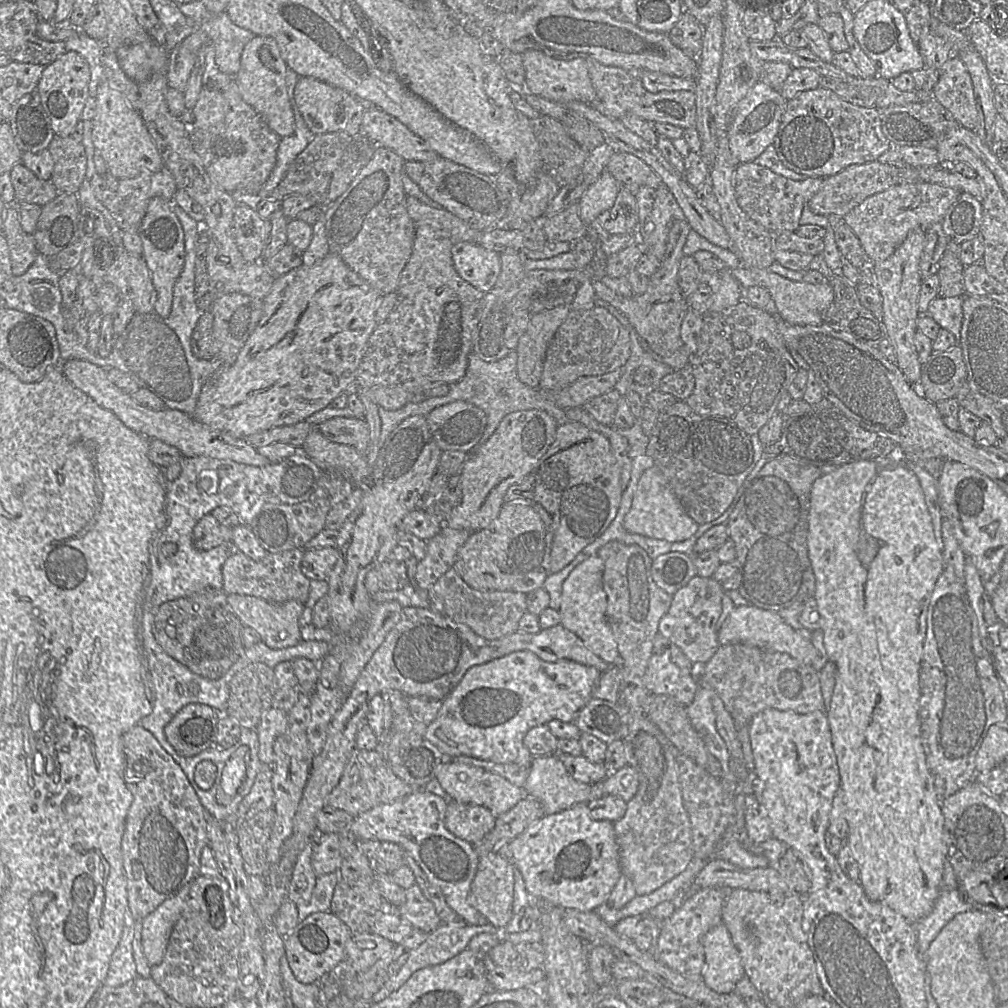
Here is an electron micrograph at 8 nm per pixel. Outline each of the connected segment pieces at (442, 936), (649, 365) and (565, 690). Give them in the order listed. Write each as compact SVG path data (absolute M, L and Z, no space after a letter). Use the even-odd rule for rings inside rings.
M441 923L438 928L428 933L426 939L419 946L409 952L409 955L400 970L372 997L373 1003L381 1002L391 993L400 988L415 971L428 966L442 964L458 955L460 952L468 948L470 940L475 935L480 933L502 935L501 930L502 929L496 929L490 923L485 923L483 925L465 924L463 926L452 926L450 924Z
M630 328L631 356L624 365L624 374L615 388L623 397L633 391L637 392L646 403L647 397L655 390L659 390L661 379L674 372L669 365L657 361L641 346L639 335Z
M515 651L484 664L472 666L442 700L436 718L426 727L426 738L446 759L466 755L495 763L517 763L530 767L533 756L523 743L527 731L553 719L574 722L580 709L593 698L593 691L601 674L602 672L595 667L568 659L547 662L531 651Z

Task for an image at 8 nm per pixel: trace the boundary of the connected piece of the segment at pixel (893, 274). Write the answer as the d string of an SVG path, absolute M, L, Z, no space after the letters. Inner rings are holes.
M921 228L911 230L904 242L886 260L872 263L877 285L883 299L883 318L888 338L893 345L897 357L896 365L914 386L919 385L922 364L914 343L917 321L920 316L918 300L921 289L920 261L925 247L926 231Z

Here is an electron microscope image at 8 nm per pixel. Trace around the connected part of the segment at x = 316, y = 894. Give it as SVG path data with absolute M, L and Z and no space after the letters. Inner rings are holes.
M338 872L317 877L316 885L307 903L297 906L298 919L303 921L310 914L330 911L335 887L340 880Z

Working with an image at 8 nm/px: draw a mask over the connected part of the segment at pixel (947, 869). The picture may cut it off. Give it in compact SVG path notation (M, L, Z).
M946 858L942 881L934 906L927 916L914 924L918 951L924 957L924 962L926 951L941 929L957 914L972 909L972 906L963 899L957 877Z

